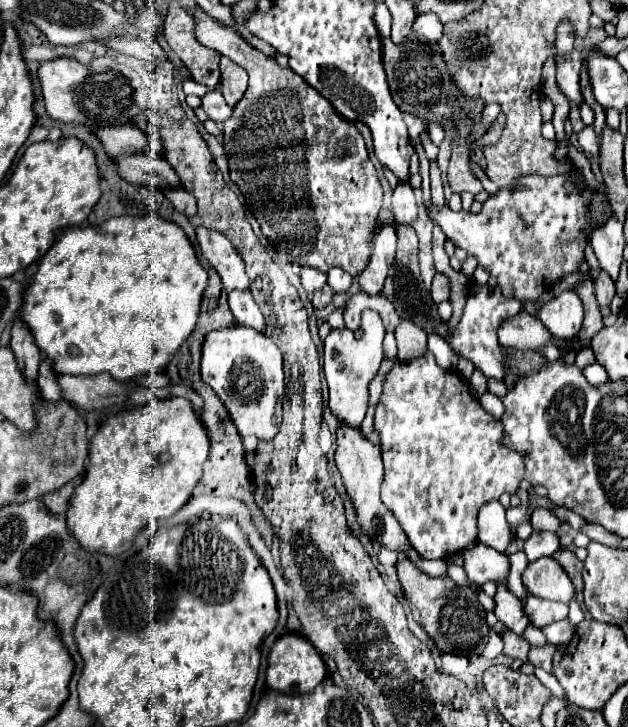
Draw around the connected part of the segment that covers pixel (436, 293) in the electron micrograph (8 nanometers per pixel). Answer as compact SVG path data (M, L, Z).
M436 274L434 280L432 280L430 294L432 294L432 298L434 298L436 304L448 300L450 298L450 280L444 274Z

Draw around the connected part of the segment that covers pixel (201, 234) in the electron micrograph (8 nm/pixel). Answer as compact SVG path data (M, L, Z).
M196 228L196 238L202 256L218 272L226 294L230 294L232 290L250 290L250 280L244 272L244 262L236 254L236 248L220 232Z

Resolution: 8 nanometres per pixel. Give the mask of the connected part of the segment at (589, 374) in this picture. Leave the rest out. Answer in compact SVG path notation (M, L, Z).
M598 362L590 364L588 368L584 368L584 376L586 376L586 380L592 386L604 386L608 382L608 374L606 374L606 370Z

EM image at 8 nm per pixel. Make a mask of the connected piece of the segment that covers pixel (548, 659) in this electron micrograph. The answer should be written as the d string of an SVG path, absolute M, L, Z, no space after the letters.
M546 644L542 648L532 648L530 656L528 656L528 662L534 668L542 668L546 672L552 672L552 656L554 656L554 652L556 652L556 648L552 644Z

